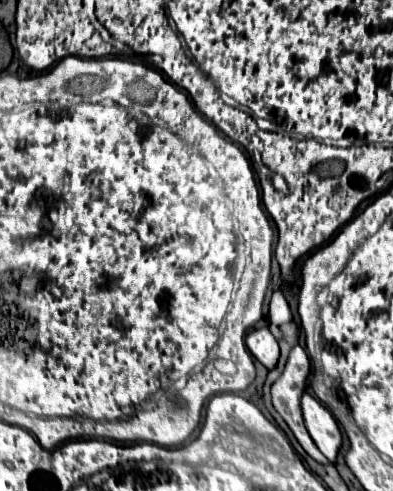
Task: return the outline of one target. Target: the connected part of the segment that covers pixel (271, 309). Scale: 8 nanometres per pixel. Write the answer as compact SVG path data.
M274 290L272 298L270 298L270 304L268 304L268 322L270 324L276 324L276 326L292 322L292 314L290 314L288 302L282 296L280 290Z

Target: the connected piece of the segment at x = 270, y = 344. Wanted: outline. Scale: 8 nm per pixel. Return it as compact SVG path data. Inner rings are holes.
M262 326L262 328L252 330L252 332L246 336L246 346L248 346L248 350L252 352L252 356L254 356L258 362L262 362L268 370L276 366L278 356L280 356L280 348L278 348L278 342L276 342L276 338L272 336L272 332L270 332L268 326Z

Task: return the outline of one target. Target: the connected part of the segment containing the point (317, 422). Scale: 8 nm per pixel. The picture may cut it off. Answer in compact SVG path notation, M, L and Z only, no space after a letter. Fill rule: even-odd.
M302 394L302 414L304 414L304 424L308 428L308 434L312 436L314 444L318 446L318 450L330 460L334 462L342 444L342 434L340 428L334 420L334 416L310 394Z

